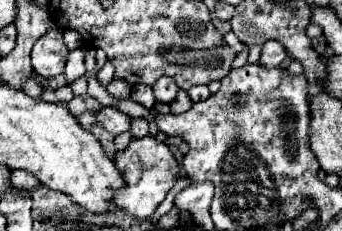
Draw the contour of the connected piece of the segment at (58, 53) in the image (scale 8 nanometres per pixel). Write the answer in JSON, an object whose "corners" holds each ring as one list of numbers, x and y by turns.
{"corners":[[50,29,32,49,32,69,42,77,56,77,64,71,70,51,62,41,60,29]]}

